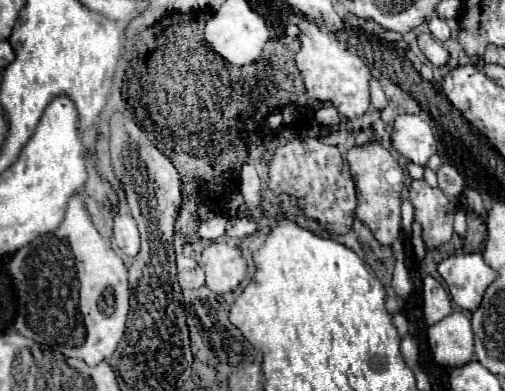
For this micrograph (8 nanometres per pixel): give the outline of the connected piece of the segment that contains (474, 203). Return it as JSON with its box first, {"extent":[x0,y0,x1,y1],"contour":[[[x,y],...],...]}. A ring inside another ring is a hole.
{"extent":[463,186,485,215],"contour":[[[466,186],[463,190],[463,197],[467,199],[467,201],[465,201],[465,207],[473,209],[473,211],[475,211],[475,213],[479,213],[479,215],[485,215],[482,193],[479,189],[473,189]]]}

